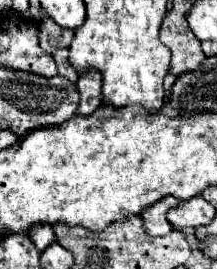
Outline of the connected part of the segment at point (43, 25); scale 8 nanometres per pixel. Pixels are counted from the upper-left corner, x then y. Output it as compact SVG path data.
M42 18L38 22L38 32L40 32L38 38L40 38L42 50L46 50L50 54L60 48L68 48L74 38L74 30L62 28L62 26L54 24L54 20L50 20L50 18Z

